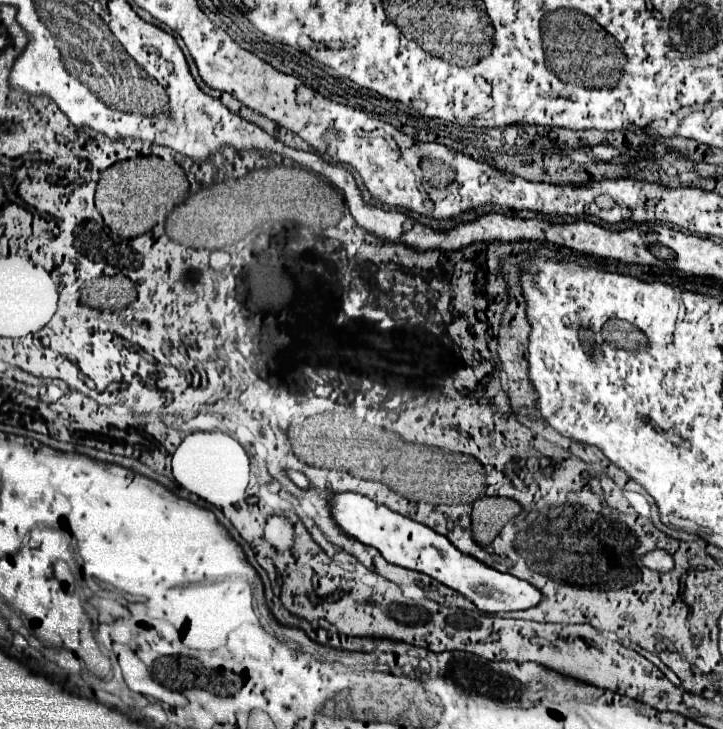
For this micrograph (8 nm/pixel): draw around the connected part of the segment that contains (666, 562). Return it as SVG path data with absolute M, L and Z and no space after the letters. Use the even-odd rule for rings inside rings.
M655 550L655 552L647 552L647 556L641 558L641 562L657 572L669 572L674 567L674 560L671 555L663 550Z

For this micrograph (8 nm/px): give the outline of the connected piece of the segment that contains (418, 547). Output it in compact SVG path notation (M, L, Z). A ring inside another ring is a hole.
M353 492L335 494L331 498L331 504L333 504L333 518L347 536L377 548L383 554L383 558L391 564L423 572L435 578L437 582L461 592L481 612L495 614L495 612L509 612L509 610L527 610L541 604L543 600L543 594L539 592L539 588L535 588L527 580L511 576L509 572L499 572L475 560L473 556L459 552L445 536L437 534L425 524L419 524L407 516L387 510L383 504L375 504L367 496L359 496Z

